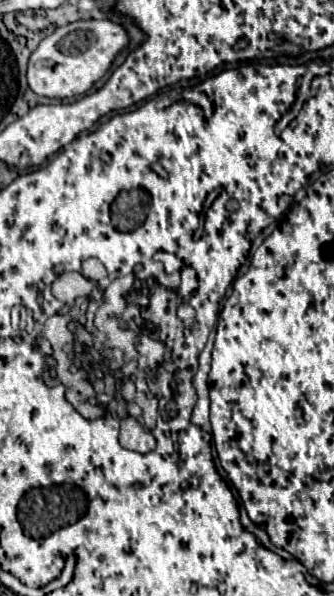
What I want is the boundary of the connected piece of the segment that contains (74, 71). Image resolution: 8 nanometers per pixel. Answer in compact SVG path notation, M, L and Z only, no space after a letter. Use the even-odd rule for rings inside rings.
M75 21L47 35L29 57L27 81L33 93L51 99L71 99L87 93L111 67L115 55L129 43L121 25L103 21Z

